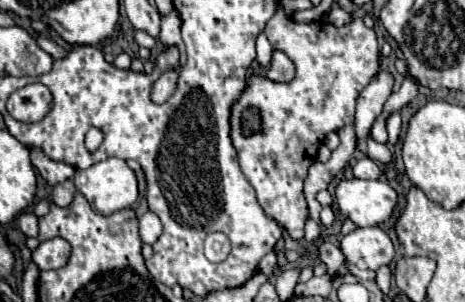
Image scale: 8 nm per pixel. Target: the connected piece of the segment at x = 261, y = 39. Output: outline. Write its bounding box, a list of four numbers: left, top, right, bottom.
[255,33,273,67]

